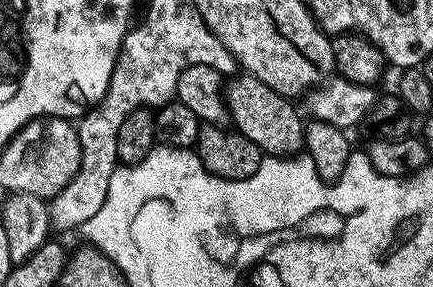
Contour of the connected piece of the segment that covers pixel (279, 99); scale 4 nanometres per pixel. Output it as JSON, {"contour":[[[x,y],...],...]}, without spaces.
{"contour":[[[244,73],[243,78],[236,77],[235,83],[226,87],[227,110],[231,113],[233,126],[238,133],[244,134],[257,148],[263,151],[264,155],[272,158],[289,158],[298,155],[304,149],[303,132],[305,129],[305,118],[295,111],[296,103],[290,98],[284,98],[283,95],[273,92],[269,84],[257,80],[252,74]]]}

